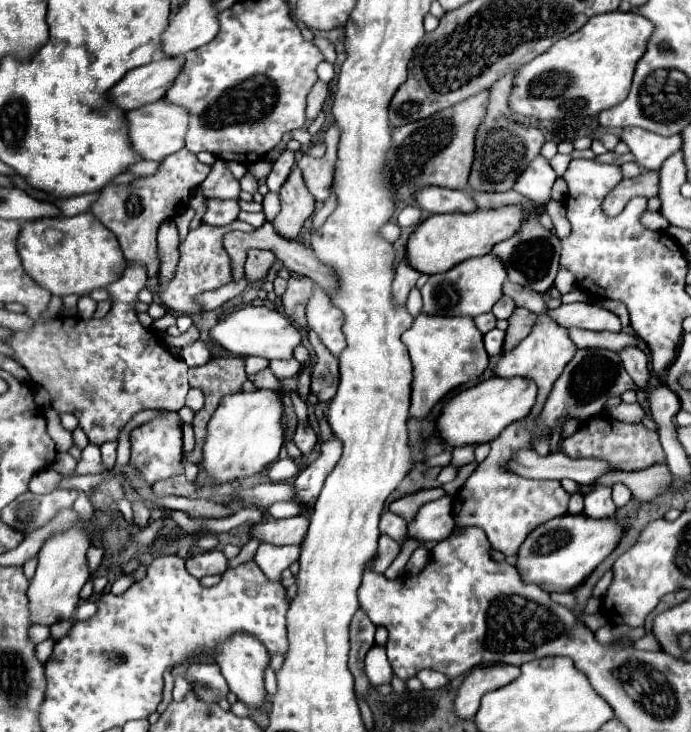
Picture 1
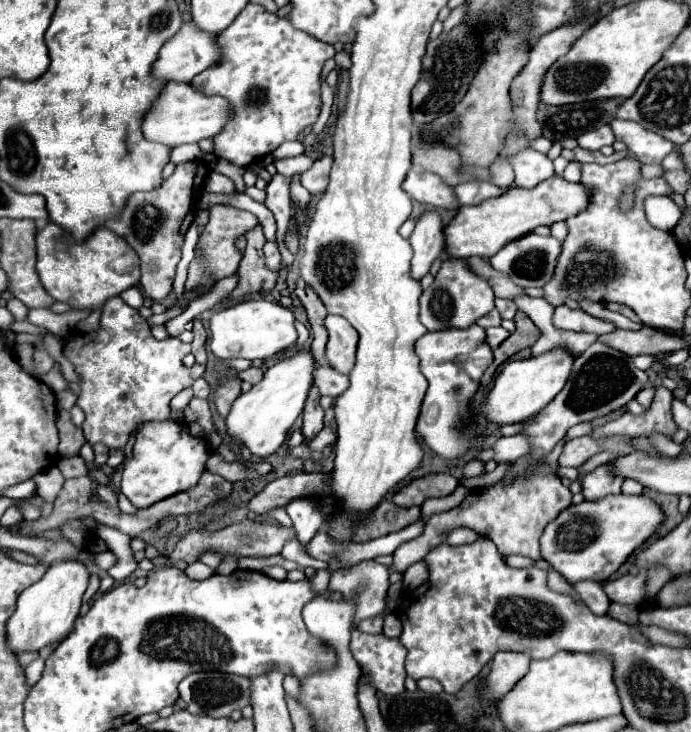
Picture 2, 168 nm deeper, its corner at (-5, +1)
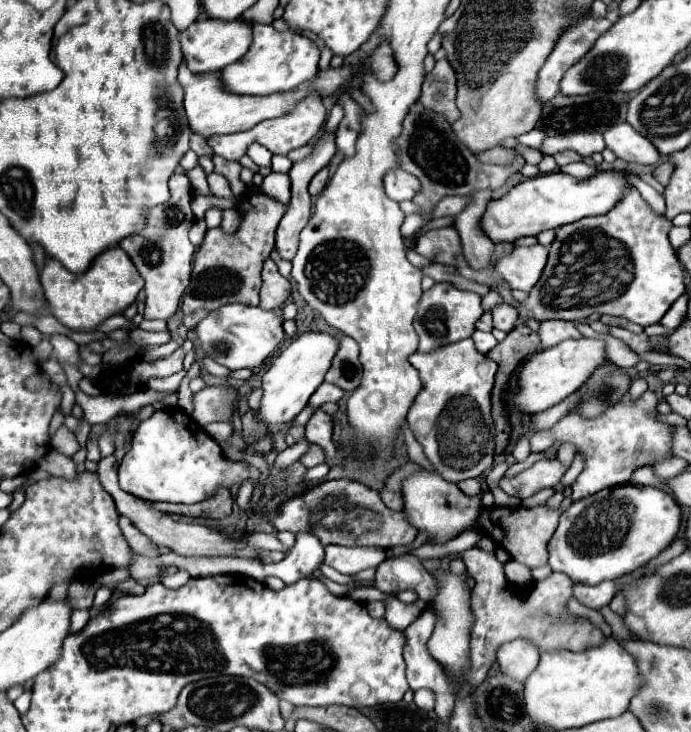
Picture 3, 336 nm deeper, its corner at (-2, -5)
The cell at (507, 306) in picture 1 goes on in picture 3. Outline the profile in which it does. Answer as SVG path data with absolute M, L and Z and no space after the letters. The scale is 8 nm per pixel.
M505 304L495 306L495 310L491 310L491 314L493 314L493 326L503 330L503 332L509 332L519 320L517 310L511 306L505 306Z

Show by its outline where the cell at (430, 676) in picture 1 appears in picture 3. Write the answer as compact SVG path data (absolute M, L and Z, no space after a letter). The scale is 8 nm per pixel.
M419 690L419 692L415 692L415 700L413 700L421 710L425 710L425 712L429 712L429 710L433 710L433 706L435 706L435 694L431 692L431 690Z

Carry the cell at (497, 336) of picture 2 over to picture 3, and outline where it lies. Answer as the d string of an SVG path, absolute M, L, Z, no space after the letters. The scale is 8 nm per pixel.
M475 330L473 332L473 342L475 342L475 348L481 352L481 354L487 354L489 350L493 350L497 346L497 340L491 332L481 332L481 330Z

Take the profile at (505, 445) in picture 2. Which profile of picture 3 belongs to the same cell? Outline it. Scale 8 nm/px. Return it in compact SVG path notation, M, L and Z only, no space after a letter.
M647 390L637 402L631 402L629 396L625 396L623 402L617 402L607 414L593 420L585 420L579 414L567 414L551 430L531 436L531 452L543 452L555 442L571 442L577 446L577 452L585 456L585 468L571 486L573 502L593 496L599 490L627 484L635 468L651 466L655 460L671 456L671 426L653 420L651 414L655 412L655 404L657 396Z

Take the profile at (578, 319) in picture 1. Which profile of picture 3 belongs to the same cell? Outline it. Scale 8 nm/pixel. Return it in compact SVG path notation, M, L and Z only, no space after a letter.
M545 320L545 322L541 322L539 338L541 338L543 348L551 348L563 340L569 340L569 338L581 338L581 332L577 330L575 322Z

